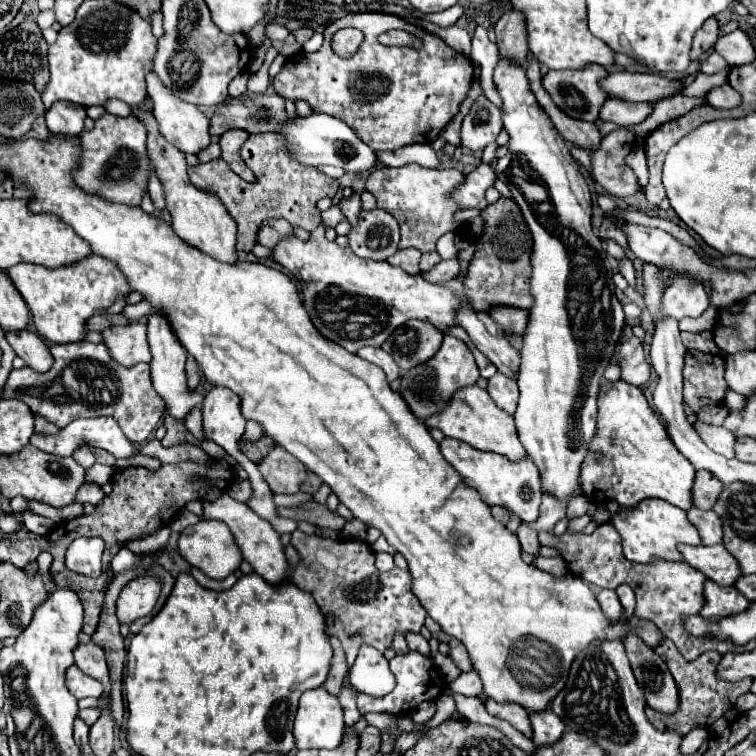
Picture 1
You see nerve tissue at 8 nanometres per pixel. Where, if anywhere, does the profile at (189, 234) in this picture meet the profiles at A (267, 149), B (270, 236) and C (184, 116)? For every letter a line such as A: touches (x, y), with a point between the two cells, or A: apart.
A: touches (220, 200)
B: apart
C: touches (163, 135)

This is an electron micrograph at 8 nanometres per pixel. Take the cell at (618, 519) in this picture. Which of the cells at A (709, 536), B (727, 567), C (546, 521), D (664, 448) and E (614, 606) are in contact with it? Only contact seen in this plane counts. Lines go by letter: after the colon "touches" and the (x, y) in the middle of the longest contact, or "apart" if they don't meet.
A: touches (693, 526)
B: touches (685, 544)
C: apart
D: touches (656, 498)
E: apart

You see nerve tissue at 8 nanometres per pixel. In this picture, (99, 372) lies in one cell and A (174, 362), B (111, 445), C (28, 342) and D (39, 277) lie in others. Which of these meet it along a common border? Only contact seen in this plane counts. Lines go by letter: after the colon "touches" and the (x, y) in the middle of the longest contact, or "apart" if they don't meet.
A: touches (153, 387)
B: touches (105, 416)
C: touches (46, 371)
D: touches (67, 342)

